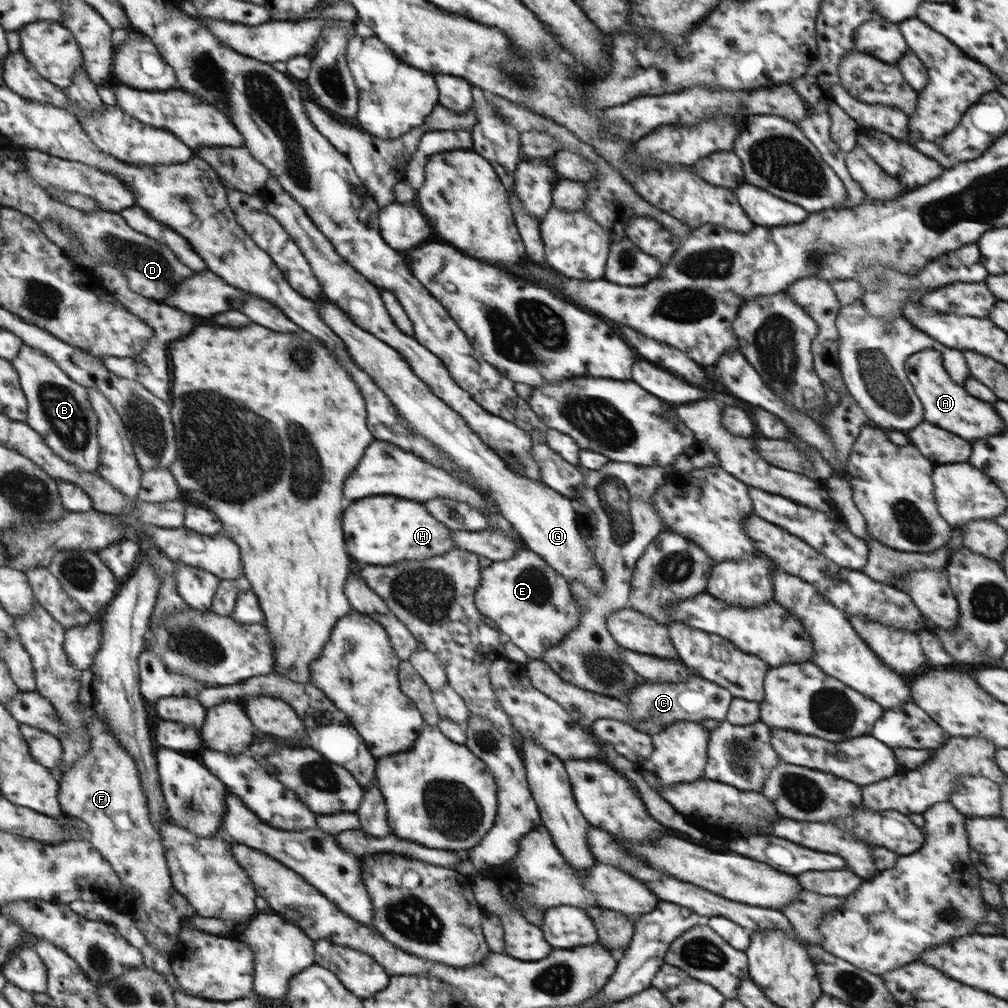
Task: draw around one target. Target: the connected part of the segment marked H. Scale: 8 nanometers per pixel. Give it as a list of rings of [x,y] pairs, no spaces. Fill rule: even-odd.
[[[370,496],[366,500],[358,500],[346,510],[346,538],[350,540],[349,553],[358,558],[360,562],[372,566],[392,566],[406,560],[434,560],[441,557],[444,552],[454,549],[451,539],[452,530],[428,511],[424,504],[416,504],[412,500],[402,500],[398,496]]]

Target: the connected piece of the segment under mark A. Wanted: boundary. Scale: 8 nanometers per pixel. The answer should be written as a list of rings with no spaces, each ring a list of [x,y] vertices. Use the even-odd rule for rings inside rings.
[[[934,349],[917,352],[908,360],[907,369],[917,397],[924,405],[926,421],[962,436],[971,444],[990,436],[1000,435],[1004,431],[1004,421],[998,416],[994,405],[970,395],[964,386],[958,386],[945,368],[941,352]]]

